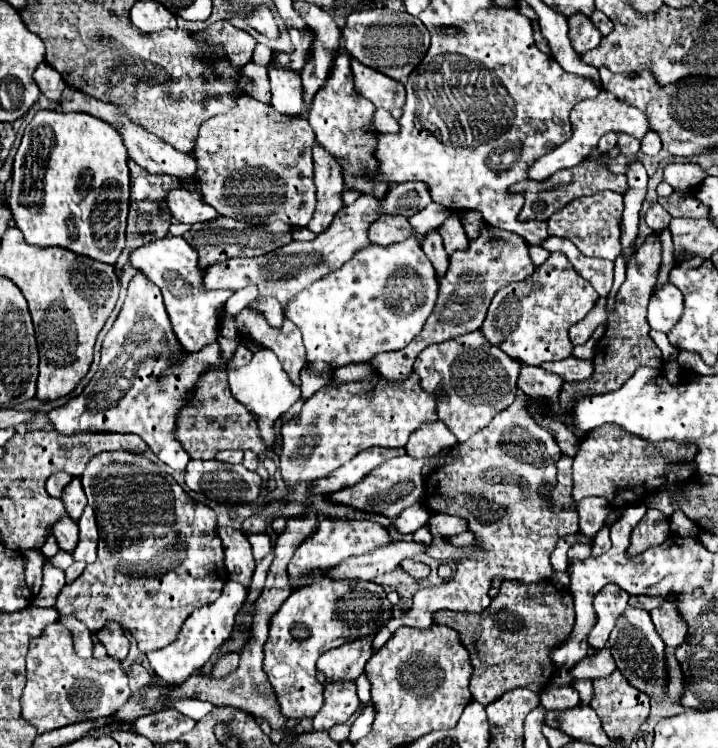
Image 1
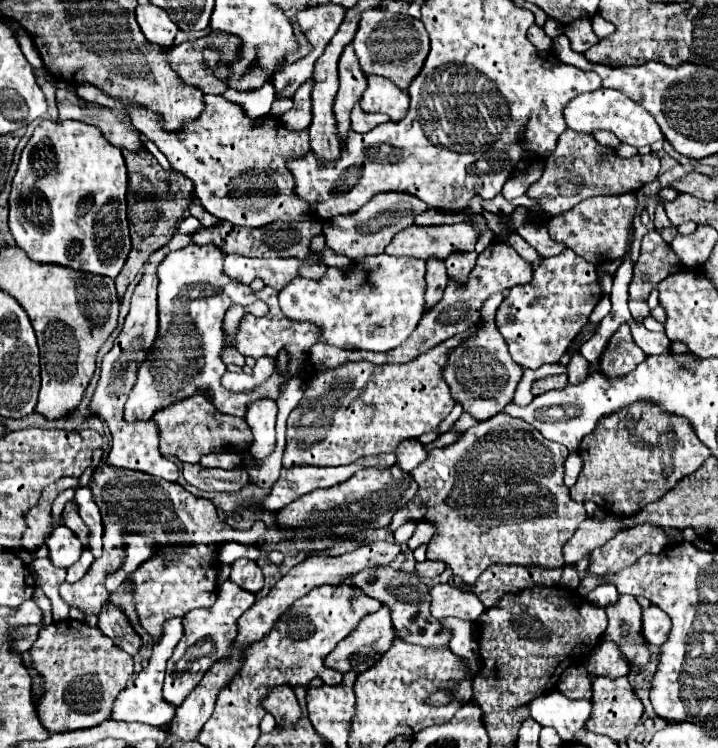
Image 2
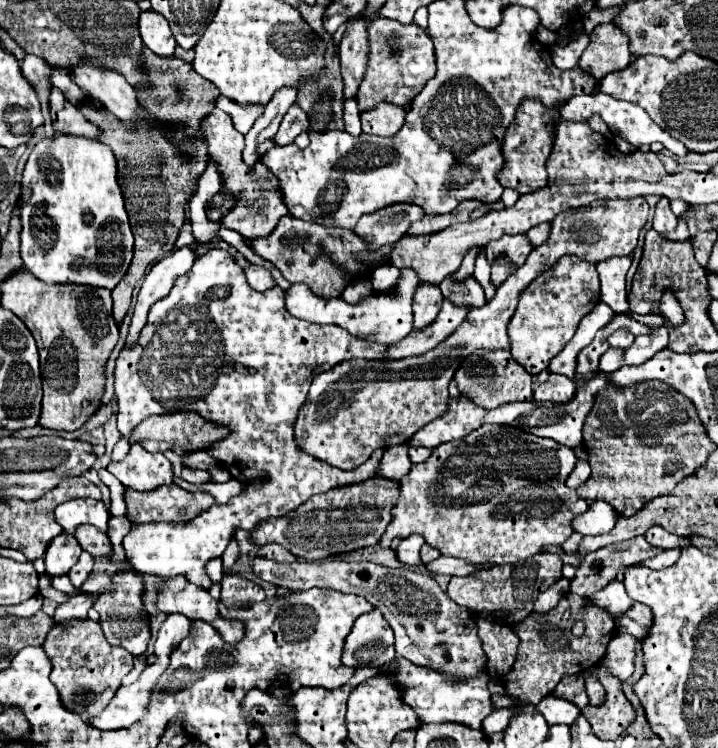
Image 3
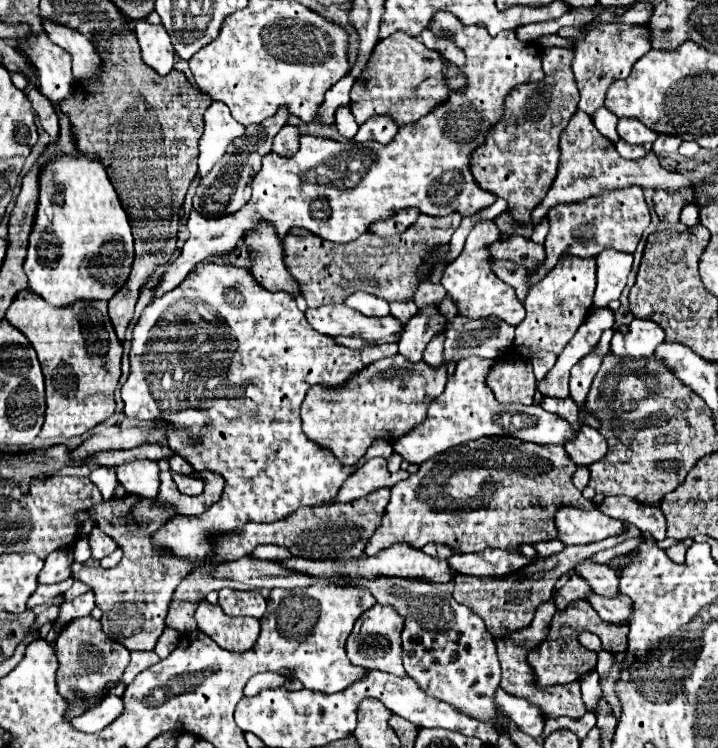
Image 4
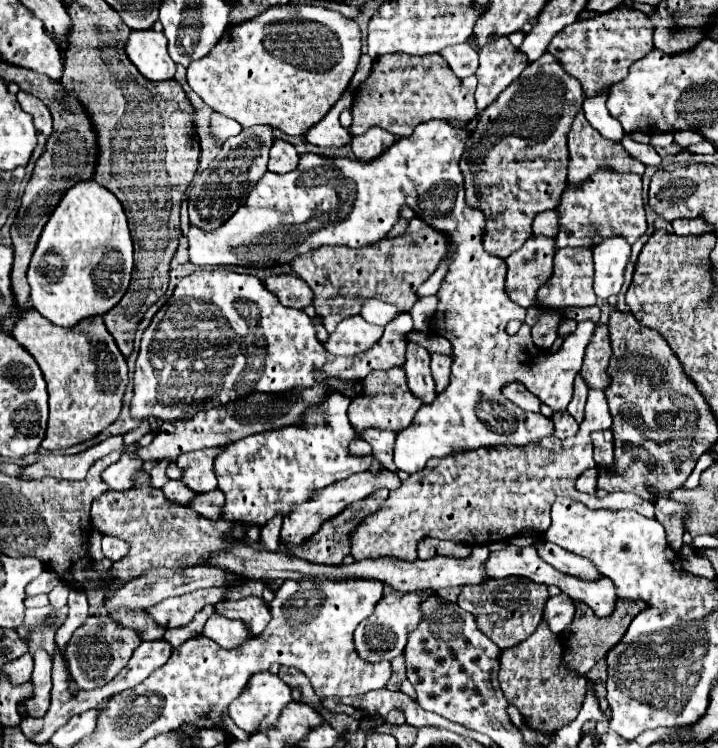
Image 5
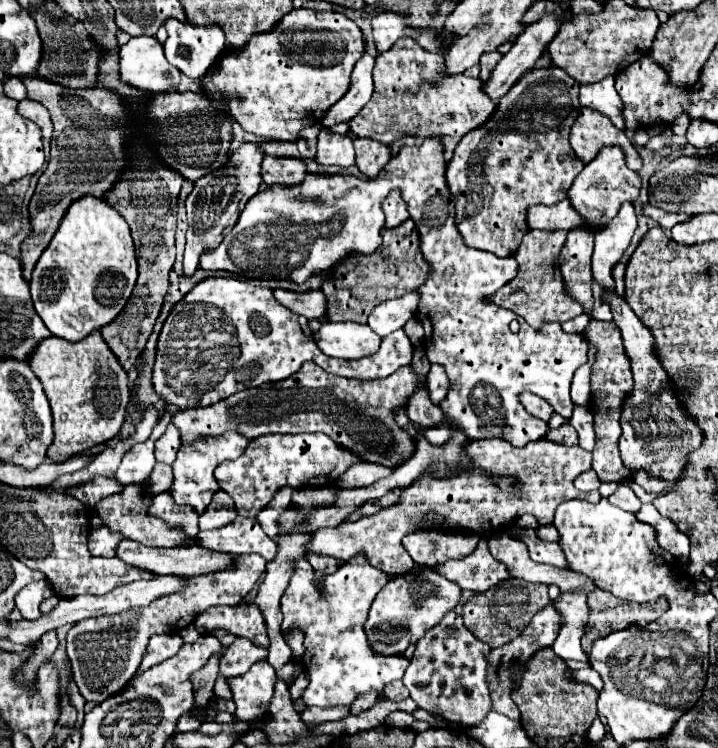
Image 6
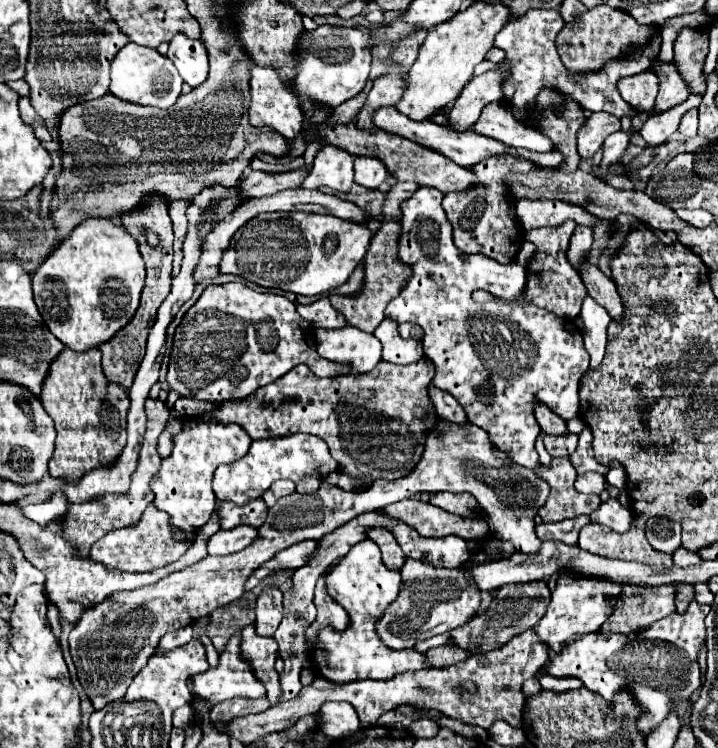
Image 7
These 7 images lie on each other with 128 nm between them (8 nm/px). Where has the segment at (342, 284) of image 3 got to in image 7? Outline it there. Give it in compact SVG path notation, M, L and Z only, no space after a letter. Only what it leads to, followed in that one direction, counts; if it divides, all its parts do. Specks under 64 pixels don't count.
M384 222L380 230L376 232L376 238L370 244L370 250L364 258L364 282L362 288L352 296L328 296L332 306L344 314L346 322L350 326L356 326L364 332L374 332L376 324L384 318L384 308L392 300L392 296L398 296L406 282L412 278L412 266L404 264L398 256L398 244L400 244L400 222Z

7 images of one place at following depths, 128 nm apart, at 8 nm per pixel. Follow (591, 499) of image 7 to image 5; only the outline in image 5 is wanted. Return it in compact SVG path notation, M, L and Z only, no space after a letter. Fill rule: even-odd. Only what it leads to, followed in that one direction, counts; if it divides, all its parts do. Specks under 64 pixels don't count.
M590 390L585 404L584 419L574 438L558 440L548 436L528 446L486 446L478 450L464 450L456 456L432 458L420 470L410 474L400 488L390 492L378 512L368 516L352 534L354 560L396 556L414 560L418 556L418 544L424 538L438 538L462 544L492 544L498 540L510 540L532 528L544 534L550 526L548 504L552 506L558 496L570 496L578 492L574 488L576 478L596 466L592 460L590 432L606 430L612 424L606 396L602 390ZM548 466L574 466L556 468L548 472ZM580 468L580 470L578 470ZM550 482L550 492L548 492Z

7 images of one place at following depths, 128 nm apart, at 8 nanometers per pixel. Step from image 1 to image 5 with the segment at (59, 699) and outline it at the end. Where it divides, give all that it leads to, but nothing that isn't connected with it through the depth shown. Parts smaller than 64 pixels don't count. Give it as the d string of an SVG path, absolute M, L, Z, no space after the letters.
M88 616L86 622L72 634L70 642L66 644L66 660L72 680L78 684L80 690L100 688L110 682L128 662L134 648L140 644L136 640L136 632L132 628L122 628L110 616Z

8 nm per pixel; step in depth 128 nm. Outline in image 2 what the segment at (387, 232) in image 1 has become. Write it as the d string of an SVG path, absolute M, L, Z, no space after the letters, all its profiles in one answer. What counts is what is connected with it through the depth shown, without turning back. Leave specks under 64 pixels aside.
M468 222L452 226L418 226L412 224L398 232L384 252L392 256L416 256L428 260L436 256L444 260L450 252L470 252L476 244L476 230Z

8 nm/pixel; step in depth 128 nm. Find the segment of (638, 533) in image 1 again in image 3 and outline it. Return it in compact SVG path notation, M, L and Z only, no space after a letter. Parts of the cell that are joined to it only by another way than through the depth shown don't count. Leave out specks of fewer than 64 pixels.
M644 535L632 540L610 544L596 552L588 552L584 562L578 566L576 576L572 578L570 590L584 598L594 598L596 592L606 588L620 570L650 558L662 552L662 548L651 546Z

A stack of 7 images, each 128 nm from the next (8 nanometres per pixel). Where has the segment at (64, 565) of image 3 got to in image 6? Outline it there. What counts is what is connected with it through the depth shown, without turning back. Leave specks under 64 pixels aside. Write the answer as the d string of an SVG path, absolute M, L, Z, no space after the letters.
M40 580L40 582L32 582L28 586L24 586L18 594L16 594L16 608L22 612L22 616L26 620L34 620L40 616L40 602L54 596L54 590L50 588L48 580Z

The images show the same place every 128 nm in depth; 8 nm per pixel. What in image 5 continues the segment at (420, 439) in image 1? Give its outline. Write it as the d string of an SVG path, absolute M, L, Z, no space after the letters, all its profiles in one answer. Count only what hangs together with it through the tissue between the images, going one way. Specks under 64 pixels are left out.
M380 468L378 472L364 470L364 472L358 472L356 476L348 476L348 480L340 480L340 482L324 488L324 492L316 492L316 496L312 496L312 500L308 500L306 504L300 504L300 506L292 508L292 512L288 516L284 516L280 538L282 538L282 542L288 542L288 544L300 544L300 542L306 540L306 536L312 536L314 532L318 532L318 528L324 520L328 520L328 518L336 516L338 512L342 512L348 504L364 500L366 496L370 496L372 492L376 492L380 488L396 490L400 484L402 484L402 480L398 478L398 474L388 470L388 468Z

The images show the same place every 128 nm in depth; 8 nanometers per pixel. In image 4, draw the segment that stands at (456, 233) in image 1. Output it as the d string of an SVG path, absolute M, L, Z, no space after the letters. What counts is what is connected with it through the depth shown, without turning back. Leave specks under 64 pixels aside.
M446 296L446 298L440 302L438 308L440 308L440 312L442 312L448 320L452 320L452 318L458 314L458 306L454 304L454 300L452 300L450 296Z

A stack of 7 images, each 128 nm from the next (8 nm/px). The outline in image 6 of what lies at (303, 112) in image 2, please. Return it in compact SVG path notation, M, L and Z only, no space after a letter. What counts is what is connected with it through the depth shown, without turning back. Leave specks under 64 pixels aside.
M264 156L264 184L298 184L304 174L306 164L302 158Z

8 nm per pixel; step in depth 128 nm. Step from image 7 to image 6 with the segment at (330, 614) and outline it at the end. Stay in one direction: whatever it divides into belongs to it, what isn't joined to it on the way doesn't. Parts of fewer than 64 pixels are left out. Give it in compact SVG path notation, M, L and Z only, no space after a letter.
M308 552L306 560L312 564L312 568L316 570L318 576L332 574L332 572L336 572L336 568L338 568L336 558L332 558L332 556L324 556L324 554L316 554L316 552Z

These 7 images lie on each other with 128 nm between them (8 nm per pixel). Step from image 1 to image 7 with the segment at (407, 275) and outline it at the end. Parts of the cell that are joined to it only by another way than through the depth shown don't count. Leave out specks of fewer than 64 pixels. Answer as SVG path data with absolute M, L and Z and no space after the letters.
M352 326L338 330L316 330L316 348L326 360L352 364L350 374L370 372L382 356L382 344L376 336Z

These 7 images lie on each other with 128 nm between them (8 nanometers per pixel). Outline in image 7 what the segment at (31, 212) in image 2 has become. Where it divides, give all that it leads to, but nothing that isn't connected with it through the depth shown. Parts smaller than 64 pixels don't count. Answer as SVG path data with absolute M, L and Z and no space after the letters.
M88 216L74 226L70 236L32 274L34 302L52 334L70 350L84 352L86 348L94 348L104 340L110 340L124 324L128 324L128 320L132 320L140 302L144 276L144 260L126 226L116 224L114 218Z

